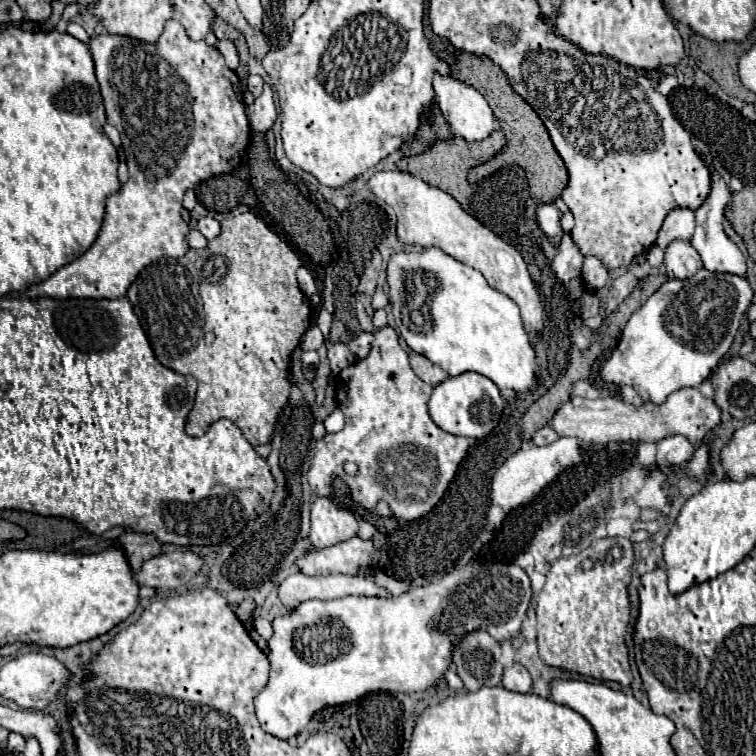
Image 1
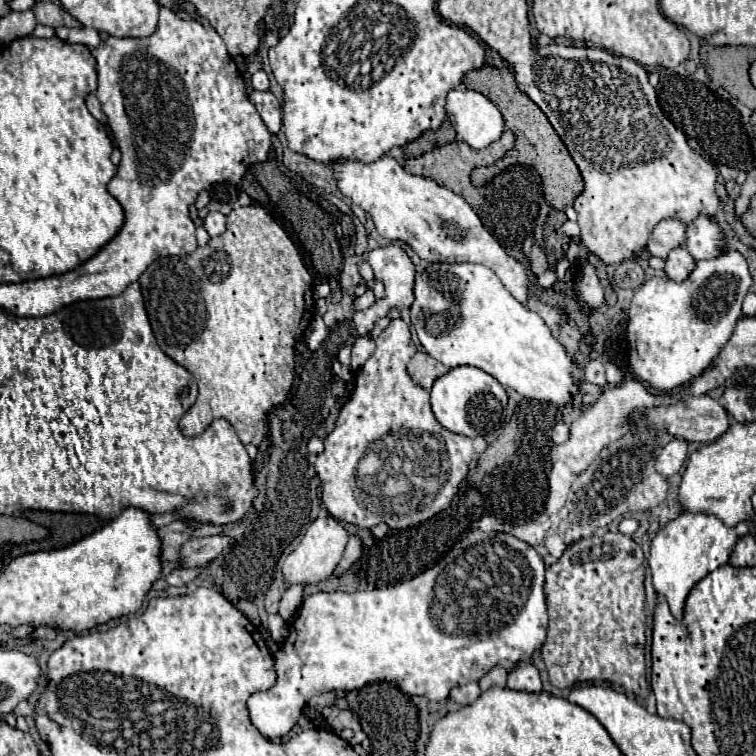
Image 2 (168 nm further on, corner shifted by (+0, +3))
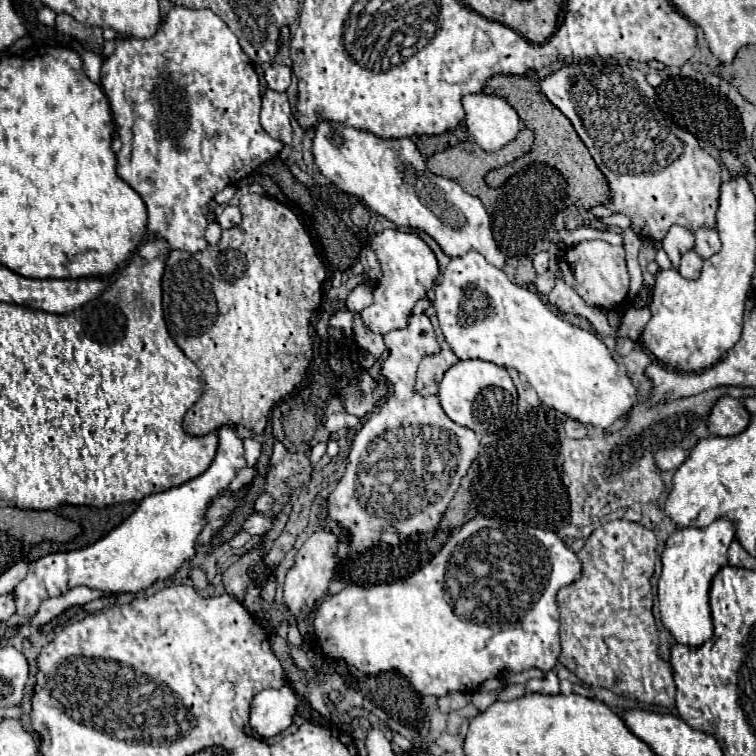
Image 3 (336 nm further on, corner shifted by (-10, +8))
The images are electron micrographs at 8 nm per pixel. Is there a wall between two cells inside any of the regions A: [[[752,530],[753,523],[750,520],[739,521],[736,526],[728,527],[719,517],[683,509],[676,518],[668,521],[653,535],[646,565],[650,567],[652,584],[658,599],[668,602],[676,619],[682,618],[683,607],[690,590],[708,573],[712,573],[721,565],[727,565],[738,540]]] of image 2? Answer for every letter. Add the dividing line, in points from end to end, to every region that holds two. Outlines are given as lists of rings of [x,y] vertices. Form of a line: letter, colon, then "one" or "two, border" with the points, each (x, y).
A: one

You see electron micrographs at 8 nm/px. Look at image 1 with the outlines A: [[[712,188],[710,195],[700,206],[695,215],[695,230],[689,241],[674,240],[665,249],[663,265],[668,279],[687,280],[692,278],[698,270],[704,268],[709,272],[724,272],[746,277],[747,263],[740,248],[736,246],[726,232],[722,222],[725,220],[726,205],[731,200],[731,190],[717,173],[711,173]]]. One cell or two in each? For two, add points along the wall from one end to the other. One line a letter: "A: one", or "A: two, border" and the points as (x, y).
A: two, border (689, 241), (699, 255), (703, 267)

